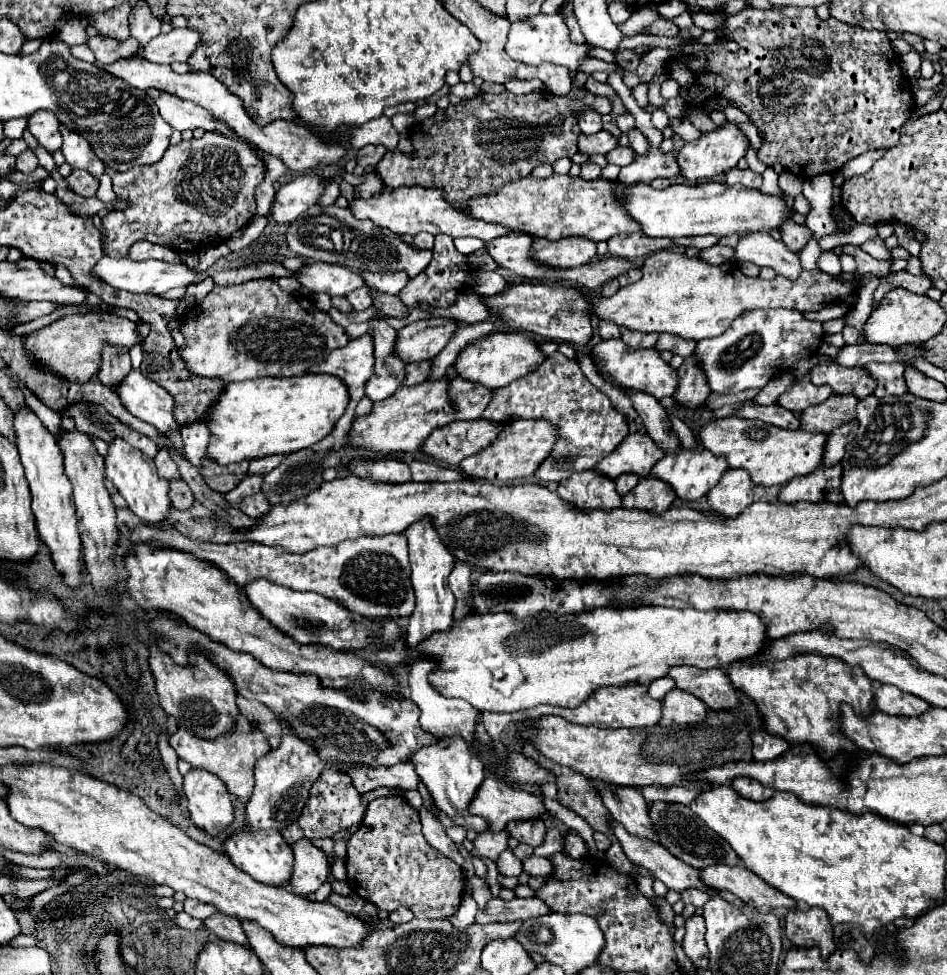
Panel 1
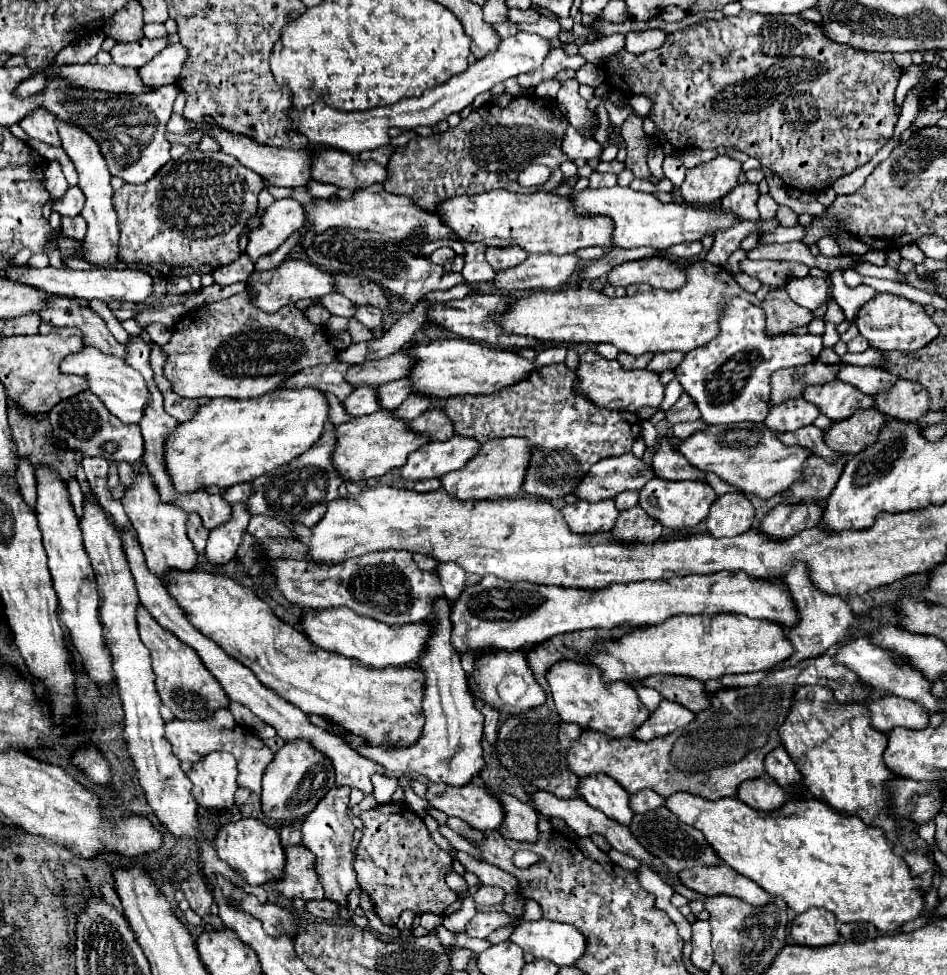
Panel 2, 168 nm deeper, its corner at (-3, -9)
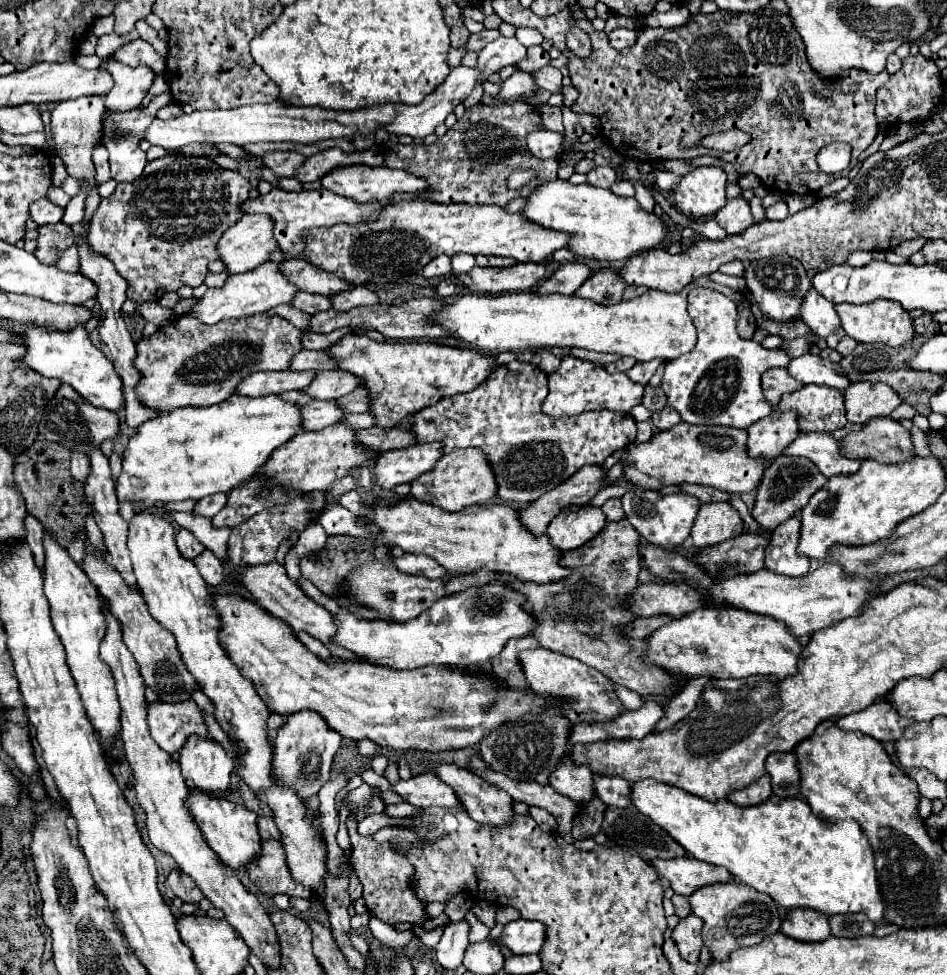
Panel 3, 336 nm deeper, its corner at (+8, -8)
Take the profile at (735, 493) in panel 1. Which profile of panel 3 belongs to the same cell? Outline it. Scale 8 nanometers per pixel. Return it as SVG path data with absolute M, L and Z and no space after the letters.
M703 503L695 517L691 539L695 547L703 549L737 537L743 531L745 523L729 503Z

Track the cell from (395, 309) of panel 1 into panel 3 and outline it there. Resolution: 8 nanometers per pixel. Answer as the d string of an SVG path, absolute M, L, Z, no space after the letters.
M293 257L285 259L281 263L281 271L293 285L297 285L301 291L307 291L307 293L319 293L319 295L333 297L353 287L347 281L339 279L335 273L323 271L305 259L293 259Z

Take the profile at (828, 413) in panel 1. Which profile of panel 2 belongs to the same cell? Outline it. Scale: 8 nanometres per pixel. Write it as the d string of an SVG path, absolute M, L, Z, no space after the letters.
M868 408L860 410L860 414L854 414L844 422L834 422L832 428L824 432L824 438L828 446L840 454L858 454L878 440L884 424L886 416L876 408Z

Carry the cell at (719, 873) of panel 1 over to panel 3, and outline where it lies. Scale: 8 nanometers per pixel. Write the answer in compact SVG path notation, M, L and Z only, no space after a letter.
M679 857L679 859L655 859L653 867L657 873L671 883L671 889L679 895L689 897L693 891L713 883L733 883L733 877L723 867L713 867L699 859Z

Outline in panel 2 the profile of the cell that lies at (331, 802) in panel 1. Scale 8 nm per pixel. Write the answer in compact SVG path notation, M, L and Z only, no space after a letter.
M336 786L318 802L318 806L302 822L302 846L316 856L318 880L326 892L326 898L340 906L340 916L344 920L352 920L352 914L348 912L348 894L360 888L354 872L354 852L352 852L354 824L346 814L348 800L350 790L346 786Z

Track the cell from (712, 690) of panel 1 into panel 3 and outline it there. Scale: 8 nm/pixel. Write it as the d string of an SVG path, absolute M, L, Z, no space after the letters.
M623 517L621 521L609 521L605 529L597 537L593 537L593 541L587 541L585 545L581 545L581 549L573 549L561 557L561 565L573 567L573 573L559 583L521 583L515 577L497 575L481 569L469 575L451 577L445 583L445 593L459 593L471 585L485 585L497 579L507 581L525 595L525 607L531 609L537 619L531 635L545 649L579 659L581 663L599 669L615 685L627 687L639 693L645 701L651 701L653 697L657 697L657 693L669 693L669 689L673 689L677 681L663 669L645 665L639 659L639 655L647 647L645 641L625 639L617 633L619 625L633 621L633 615L623 609L621 599L625 597L625 593L631 593L633 587L637 587L637 573L641 569L639 549L641 535Z

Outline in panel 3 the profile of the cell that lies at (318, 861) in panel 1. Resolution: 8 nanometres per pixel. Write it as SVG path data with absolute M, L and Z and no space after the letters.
M275 839L263 841L261 855L247 865L247 871L255 887L265 895L285 893L289 897L303 897L303 899L313 897L309 887L297 883L291 877L281 841L275 841Z

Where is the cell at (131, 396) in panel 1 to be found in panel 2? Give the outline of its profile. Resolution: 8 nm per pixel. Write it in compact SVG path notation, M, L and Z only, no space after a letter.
M84 346L80 352L68 354L60 362L60 370L62 370L62 374L76 374L76 376L86 378L90 390L104 402L104 406L110 410L110 414L114 414L122 422L126 422L126 424L140 422L146 400L148 400L148 390L144 386L144 378L140 378L140 374L136 374L136 370L132 370L122 358L108 356L92 346Z

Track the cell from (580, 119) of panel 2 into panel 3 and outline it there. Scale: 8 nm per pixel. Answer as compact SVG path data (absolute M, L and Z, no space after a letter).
M545 67L545 69L539 69L533 73L537 85L541 89L547 89L551 93L559 93L561 91L561 71L555 69L555 67Z

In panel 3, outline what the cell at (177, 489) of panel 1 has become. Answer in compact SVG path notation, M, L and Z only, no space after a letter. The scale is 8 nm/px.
M179 529L177 531L177 549L181 551L183 557L195 559L205 547L193 537L193 533L189 533L187 529Z

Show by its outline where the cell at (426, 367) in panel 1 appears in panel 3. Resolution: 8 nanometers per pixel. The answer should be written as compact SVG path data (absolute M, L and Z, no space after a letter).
M357 387L353 393L337 399L339 407L343 407L347 413L363 413L363 411L369 411L369 393L365 387Z

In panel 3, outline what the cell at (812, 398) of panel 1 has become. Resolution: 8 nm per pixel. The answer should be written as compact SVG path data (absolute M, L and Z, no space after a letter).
M793 409L785 413L773 411L769 417L753 423L747 433L747 453L751 457L763 455L773 459L797 437L797 413L793 413Z

